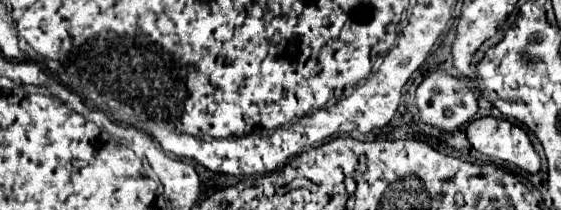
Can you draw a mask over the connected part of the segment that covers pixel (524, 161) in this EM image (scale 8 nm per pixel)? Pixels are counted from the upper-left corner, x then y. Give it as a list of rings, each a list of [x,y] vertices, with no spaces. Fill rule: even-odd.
[[[481,117],[467,127],[469,143],[495,161],[509,161],[529,173],[537,173],[541,167],[529,135],[507,119]]]

